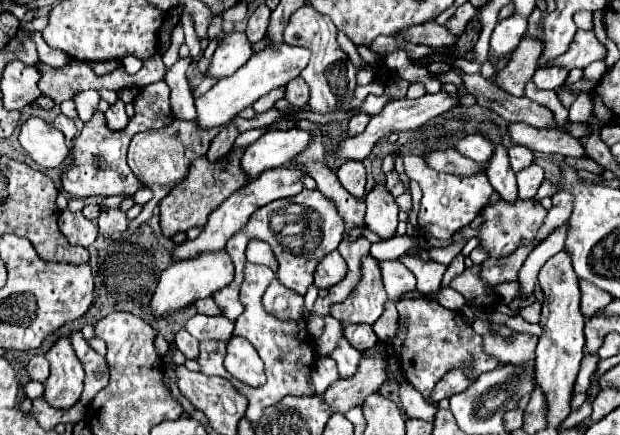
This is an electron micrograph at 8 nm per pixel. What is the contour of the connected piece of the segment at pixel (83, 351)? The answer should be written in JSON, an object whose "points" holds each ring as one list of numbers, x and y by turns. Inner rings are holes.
{"points":[[73,333,69,339,71,339,71,345,73,345,79,361,83,363,83,369,85,369,85,389,81,393,81,403,89,405,93,401,93,397,103,387,107,387,107,383,109,383,109,369,107,369,105,359,101,355,97,355,89,347,89,343,83,339,81,333]]}

